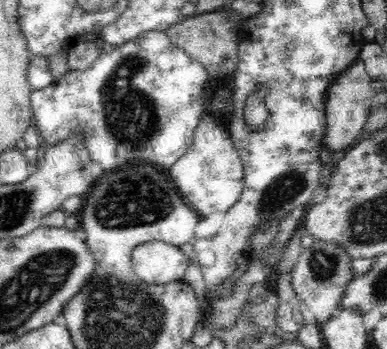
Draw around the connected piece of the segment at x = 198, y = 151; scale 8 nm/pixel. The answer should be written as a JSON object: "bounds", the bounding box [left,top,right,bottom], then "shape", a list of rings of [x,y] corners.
{"bounds":[166,115,245,219],"shape":[[[205,115],[193,138],[192,145],[166,172],[167,176],[175,184],[183,203],[202,219],[211,213],[228,212],[237,203],[245,187],[242,159],[236,152],[228,129],[214,117]]]}

